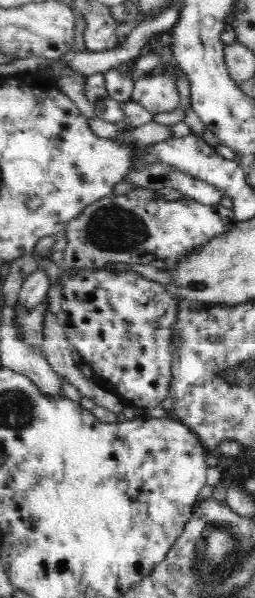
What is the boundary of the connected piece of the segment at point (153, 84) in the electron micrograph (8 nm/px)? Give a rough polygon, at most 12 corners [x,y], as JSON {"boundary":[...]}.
{"boundary":[[164,74],[136,80],[132,101],[153,115],[180,104]]}

